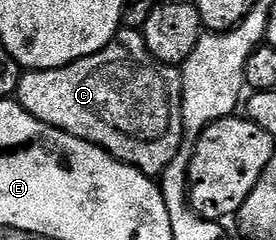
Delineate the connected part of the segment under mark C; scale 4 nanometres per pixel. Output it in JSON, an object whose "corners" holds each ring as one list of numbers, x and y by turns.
{"corners":[[123,28,115,33,115,37,108,42,100,52,92,56,81,58,77,62,67,64,63,68,33,68,24,71,19,78,19,91,17,93,19,104,28,112,33,114,41,122,53,126,57,130,65,130,65,134,73,134,73,138,81,138,90,144,96,144,104,148,113,158,117,158,123,164,132,164,139,172,152,178,158,177,173,162,173,158,179,152,185,139,183,135,183,74,178,67,170,64,160,64,152,52,147,49,147,43,142,31,133,28]]}

